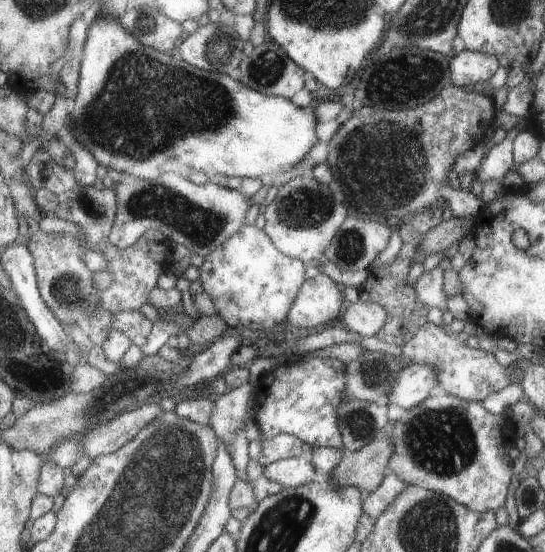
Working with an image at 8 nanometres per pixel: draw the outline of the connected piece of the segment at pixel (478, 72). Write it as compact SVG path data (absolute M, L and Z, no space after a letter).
M462 50L451 57L448 65L451 84L463 87L486 82L492 77L498 66L498 60L494 55Z

